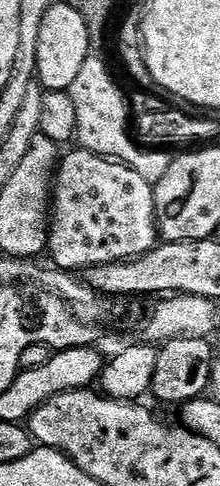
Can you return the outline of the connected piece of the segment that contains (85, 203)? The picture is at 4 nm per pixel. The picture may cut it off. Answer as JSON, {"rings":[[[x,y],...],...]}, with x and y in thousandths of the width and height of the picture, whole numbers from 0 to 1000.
{"rings":[[[359,311],[277,327],[245,364],[214,514],[232,541],[277,556],[377,556],[664,525],[718,500],[695,381],[577,337]]]}

